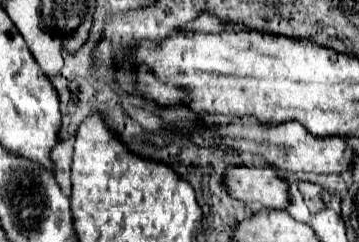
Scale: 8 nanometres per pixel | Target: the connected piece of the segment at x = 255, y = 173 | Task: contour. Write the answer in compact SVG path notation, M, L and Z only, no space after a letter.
M229 167L225 185L231 197L245 203L257 201L267 209L287 209L291 205L289 183L269 167Z

